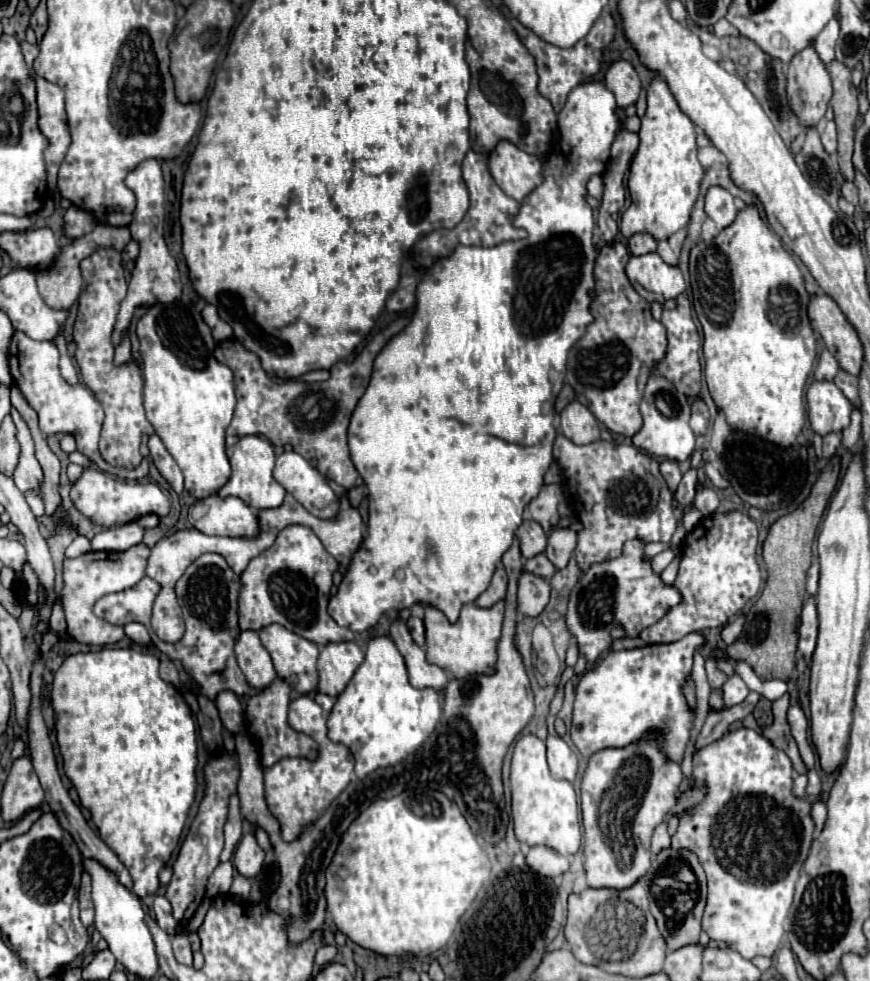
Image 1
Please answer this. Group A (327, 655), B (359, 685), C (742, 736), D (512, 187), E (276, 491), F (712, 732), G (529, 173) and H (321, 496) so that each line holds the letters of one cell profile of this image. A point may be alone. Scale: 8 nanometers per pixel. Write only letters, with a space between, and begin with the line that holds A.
A
B
C
D G
E
F
H

